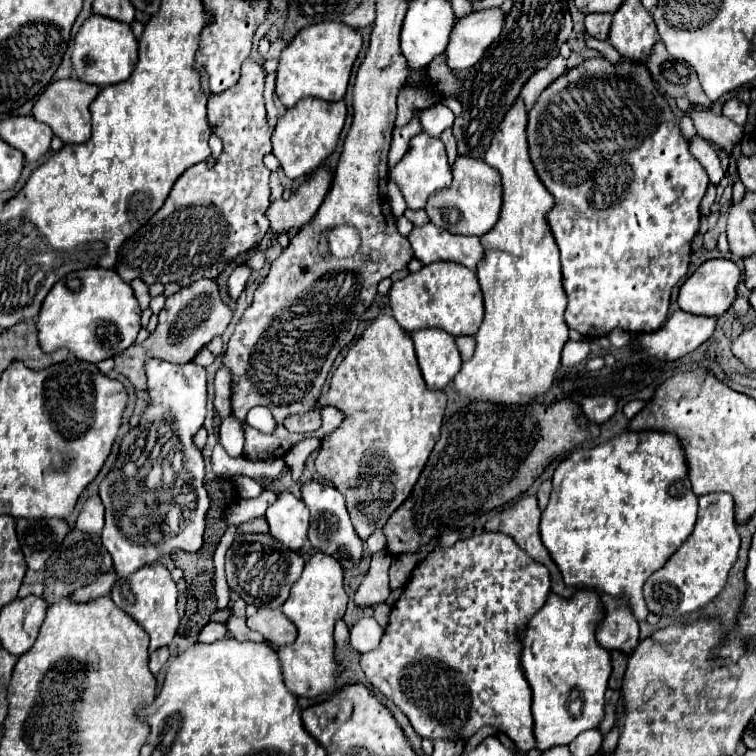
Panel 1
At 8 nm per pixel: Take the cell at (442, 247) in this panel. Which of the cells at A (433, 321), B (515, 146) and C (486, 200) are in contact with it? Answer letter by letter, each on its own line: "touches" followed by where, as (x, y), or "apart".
A: touches (451, 261)
B: touches (482, 252)
C: touches (451, 232)

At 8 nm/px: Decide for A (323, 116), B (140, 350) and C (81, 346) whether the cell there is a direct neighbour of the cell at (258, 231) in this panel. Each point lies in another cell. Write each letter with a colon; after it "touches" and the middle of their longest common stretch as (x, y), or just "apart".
A: touches (271, 142)
B: touches (197, 280)
C: touches (120, 276)

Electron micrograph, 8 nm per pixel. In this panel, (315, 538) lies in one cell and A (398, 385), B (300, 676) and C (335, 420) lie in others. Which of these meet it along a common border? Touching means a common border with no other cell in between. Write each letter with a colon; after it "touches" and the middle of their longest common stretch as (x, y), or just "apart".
A: touches (347, 511)
B: touches (333, 557)
C: apart

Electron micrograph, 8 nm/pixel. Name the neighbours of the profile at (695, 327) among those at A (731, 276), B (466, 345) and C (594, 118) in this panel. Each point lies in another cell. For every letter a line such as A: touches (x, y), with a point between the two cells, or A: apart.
A: touches (697, 314)
B: apart
C: touches (657, 330)

